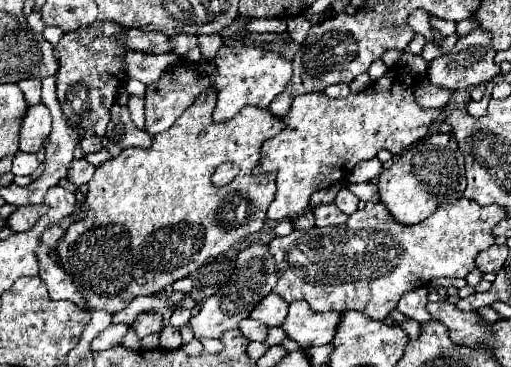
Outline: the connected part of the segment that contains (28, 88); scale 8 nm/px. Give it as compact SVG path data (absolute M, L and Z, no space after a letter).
M28 78L28 80L20 80L18 82L20 90L24 92L24 98L28 102L28 106L38 104L40 102L40 90L42 90L42 80L40 78Z

